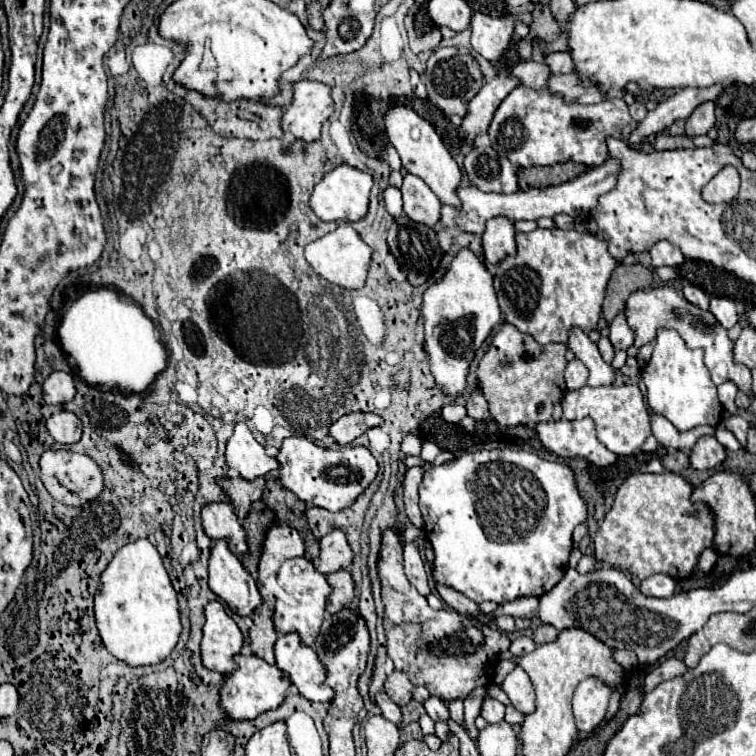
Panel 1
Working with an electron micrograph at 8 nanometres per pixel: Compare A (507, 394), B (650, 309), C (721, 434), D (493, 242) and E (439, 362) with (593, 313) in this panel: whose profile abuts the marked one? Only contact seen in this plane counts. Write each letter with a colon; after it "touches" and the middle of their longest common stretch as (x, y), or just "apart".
A: touches (532, 335)
B: apart
C: apart
D: touches (510, 255)
E: touches (496, 296)

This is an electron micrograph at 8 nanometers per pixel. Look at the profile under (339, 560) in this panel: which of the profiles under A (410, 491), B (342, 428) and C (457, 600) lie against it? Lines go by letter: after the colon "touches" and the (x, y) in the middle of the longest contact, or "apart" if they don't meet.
A: apart
B: apart
C: apart

